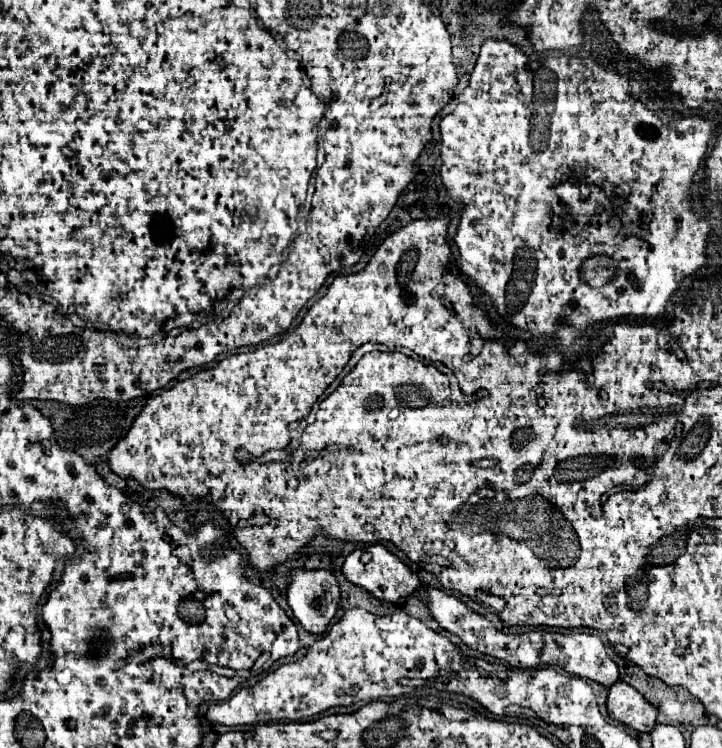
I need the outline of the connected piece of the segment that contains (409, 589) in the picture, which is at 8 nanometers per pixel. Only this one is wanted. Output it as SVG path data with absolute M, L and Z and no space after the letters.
M372 544L372 546L366 546L366 550L352 552L342 566L342 574L346 576L348 582L364 588L374 598L382 602L392 602L392 604L396 604L400 598L414 594L420 588L420 580L416 578L416 574L410 572L410 568L402 564L394 554L390 554L382 544Z

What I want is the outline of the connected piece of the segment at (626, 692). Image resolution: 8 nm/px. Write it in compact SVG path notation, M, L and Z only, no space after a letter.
M618 680L608 692L608 716L636 732L652 732L658 710L644 700L644 696L630 684Z

